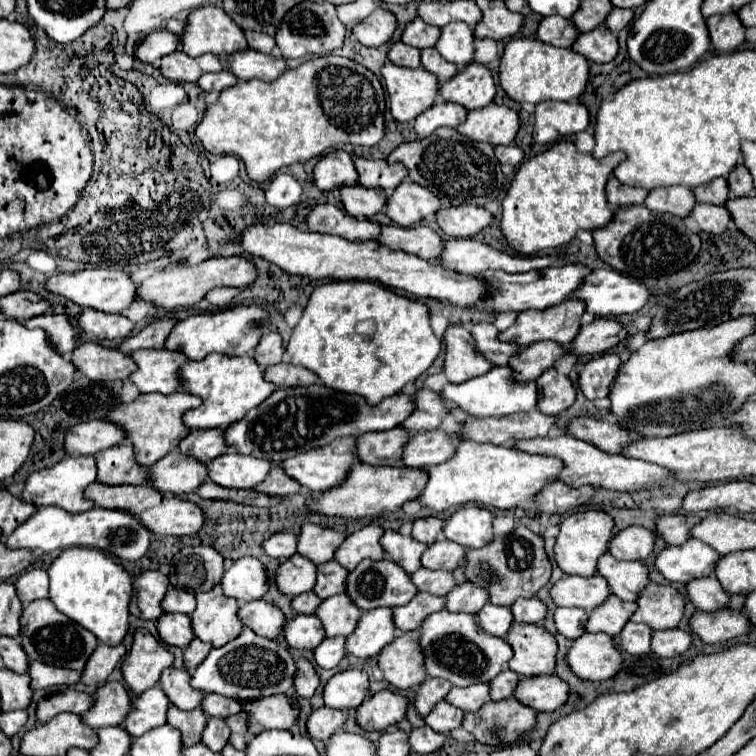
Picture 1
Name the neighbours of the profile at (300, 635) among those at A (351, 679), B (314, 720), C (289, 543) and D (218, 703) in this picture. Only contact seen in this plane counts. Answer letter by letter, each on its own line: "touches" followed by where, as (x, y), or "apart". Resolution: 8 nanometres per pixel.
A: apart
B: apart
C: apart
D: apart

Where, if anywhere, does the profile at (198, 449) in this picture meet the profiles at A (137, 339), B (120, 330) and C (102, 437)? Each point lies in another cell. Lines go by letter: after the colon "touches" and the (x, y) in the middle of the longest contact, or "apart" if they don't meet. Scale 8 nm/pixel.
A: apart
B: apart
C: apart

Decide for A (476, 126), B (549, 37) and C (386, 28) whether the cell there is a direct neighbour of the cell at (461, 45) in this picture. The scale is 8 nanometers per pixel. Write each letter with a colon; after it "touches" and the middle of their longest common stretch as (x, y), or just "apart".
A: apart
B: apart
C: apart

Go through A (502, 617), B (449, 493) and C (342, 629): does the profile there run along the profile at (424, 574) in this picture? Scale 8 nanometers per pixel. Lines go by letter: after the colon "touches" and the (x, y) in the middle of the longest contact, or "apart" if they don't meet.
A: apart
B: apart
C: apart

